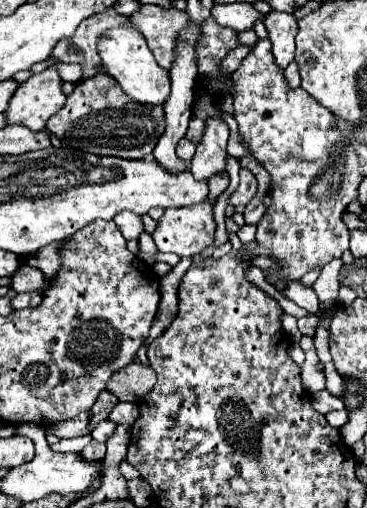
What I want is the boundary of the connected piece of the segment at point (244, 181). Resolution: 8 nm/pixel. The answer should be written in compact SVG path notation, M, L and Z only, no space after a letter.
M240 169L240 185L238 189L228 197L228 205L232 207L246 207L258 191L258 181L248 169Z

